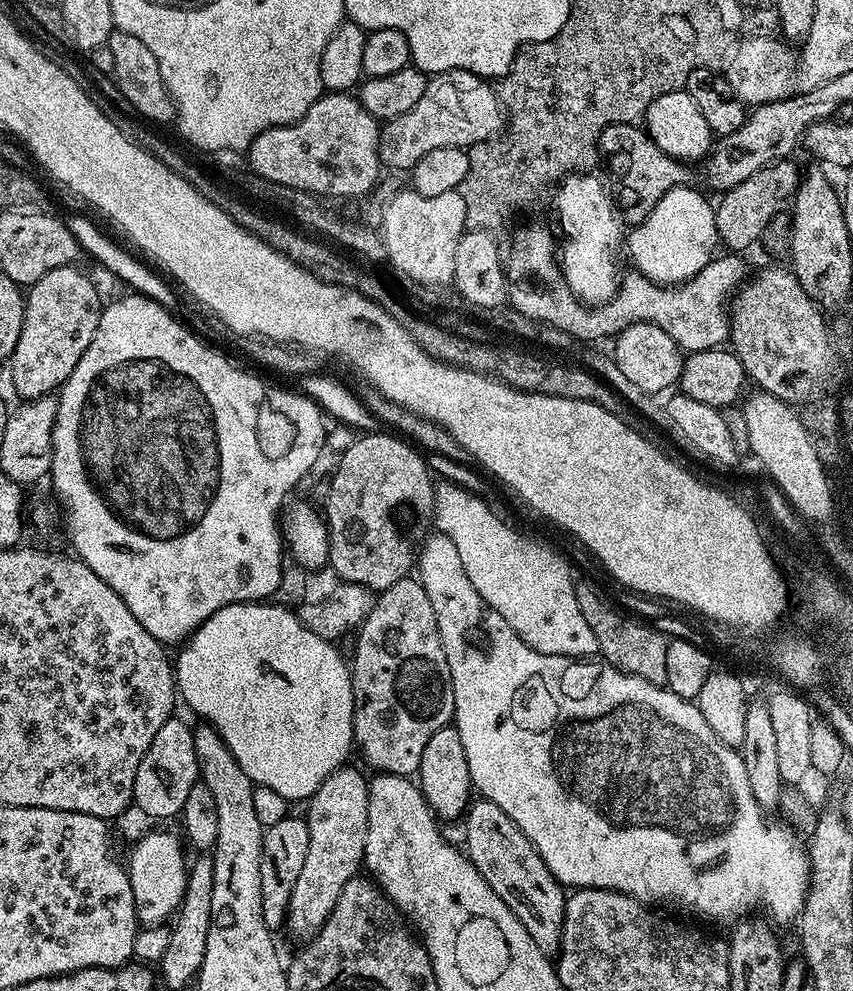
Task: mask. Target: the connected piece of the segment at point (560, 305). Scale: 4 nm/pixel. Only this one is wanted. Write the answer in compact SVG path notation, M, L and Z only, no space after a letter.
M532 224L529 228L520 228L512 236L512 253L506 256L506 275L508 277L507 303L512 305L528 318L540 320L550 326L560 327L570 334L576 342L582 340L604 340L619 336L622 330L626 330L635 324L653 324L658 330L666 330L670 338L685 353L701 352L711 348L719 348L730 336L730 305L733 296L736 295L741 284L745 283L744 256L740 254L717 255L694 278L690 278L685 284L665 286L656 284L643 273L632 270L620 281L620 288L611 300L605 304L589 306L579 300L570 290L566 282L564 272L560 269L558 259L558 240L552 237L548 228L540 224Z

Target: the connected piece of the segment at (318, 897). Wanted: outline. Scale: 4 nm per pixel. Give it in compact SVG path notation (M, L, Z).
M353 766L339 768L307 801L308 829L310 830L310 846L306 854L306 862L302 865L302 874L298 874L298 882L294 882L294 894L290 896L286 932L289 932L299 942L307 942L319 932L326 918L334 910L342 890L346 890L346 882L357 879L364 862L366 850L366 830L368 829L368 781L367 775L363 776Z

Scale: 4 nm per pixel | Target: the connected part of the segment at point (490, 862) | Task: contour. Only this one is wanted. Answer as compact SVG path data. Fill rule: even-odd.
M476 798L469 803L466 813L468 820L468 848L466 855L477 870L490 882L490 890L510 906L512 913L526 926L526 934L534 938L538 950L555 957L560 951L562 926L564 925L565 889L556 881L554 874L542 862L538 850L518 830L508 817L506 810L494 806L494 802Z

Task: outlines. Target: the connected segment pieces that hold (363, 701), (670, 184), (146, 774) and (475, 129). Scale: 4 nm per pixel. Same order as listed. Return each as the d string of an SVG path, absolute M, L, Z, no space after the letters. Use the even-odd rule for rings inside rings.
M405 578L394 582L385 592L375 597L375 604L370 610L364 623L359 626L356 636L356 653L350 656L352 669L352 689L354 690L354 737L355 747L364 755L364 760L370 767L376 768L377 773L389 776L415 777L420 770L422 750L426 750L426 742L436 731L449 727L453 723L456 711L454 710L454 690L450 682L450 666L446 666L446 650L442 650L442 642L438 634L438 622L434 618L434 606L430 606L430 598L426 598L426 590L421 586L419 579Z
M608 124L606 130L602 130L600 138L603 147L608 147L610 151L628 152L628 169L624 172L620 196L618 192L618 208L625 225L641 224L667 192L693 183L692 172L688 169L691 167L685 161L676 160L658 150L643 127L635 124Z
M179 718L162 722L158 734L154 734L154 742L150 742L150 750L146 750L142 762L138 762L132 799L135 807L140 807L146 815L157 816L160 820L166 819L167 816L176 818L186 806L186 797L200 780L192 730L191 723L187 724Z
M450 70L433 75L414 110L406 110L406 114L387 121L381 127L381 165L385 169L411 170L423 156L430 154L430 150L467 150L474 144L491 141L501 131L502 105L497 89L488 84L491 83L485 77L475 76L466 70Z

